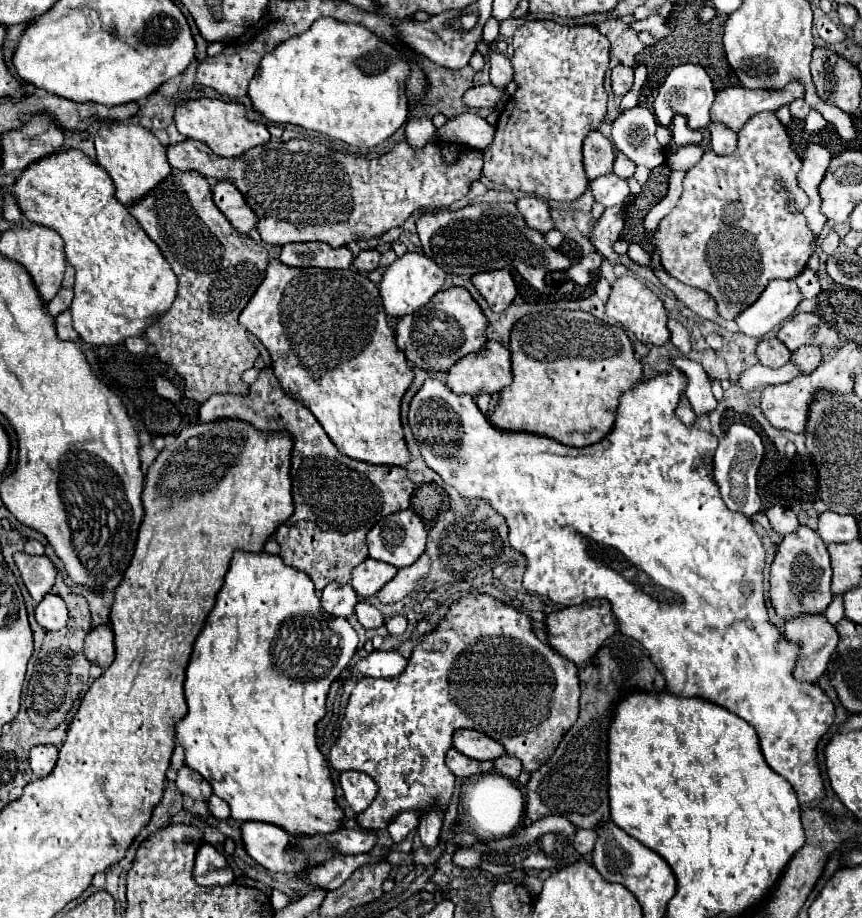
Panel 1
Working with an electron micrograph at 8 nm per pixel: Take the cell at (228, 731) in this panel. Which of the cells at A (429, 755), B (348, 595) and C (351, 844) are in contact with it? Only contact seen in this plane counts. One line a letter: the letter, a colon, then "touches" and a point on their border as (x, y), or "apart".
A: touches (329, 765)
B: touches (326, 611)
C: touches (290, 833)

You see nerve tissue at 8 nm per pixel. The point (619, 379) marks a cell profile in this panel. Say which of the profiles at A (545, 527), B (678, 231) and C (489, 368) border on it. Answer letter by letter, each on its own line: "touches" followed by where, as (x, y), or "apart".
A: touches (559, 441)
B: apart
C: touches (511, 370)

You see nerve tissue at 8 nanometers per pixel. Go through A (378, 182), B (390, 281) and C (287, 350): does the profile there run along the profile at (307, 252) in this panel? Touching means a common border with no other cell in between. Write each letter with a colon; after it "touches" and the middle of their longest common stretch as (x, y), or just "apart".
A: touches (314, 241)
B: apart
C: touches (312, 266)

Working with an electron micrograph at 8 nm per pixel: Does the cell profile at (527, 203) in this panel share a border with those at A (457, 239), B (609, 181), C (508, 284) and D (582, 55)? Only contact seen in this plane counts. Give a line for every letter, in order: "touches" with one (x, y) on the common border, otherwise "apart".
A: touches (525, 220)
B: apart
C: apart
D: touches (536, 196)

